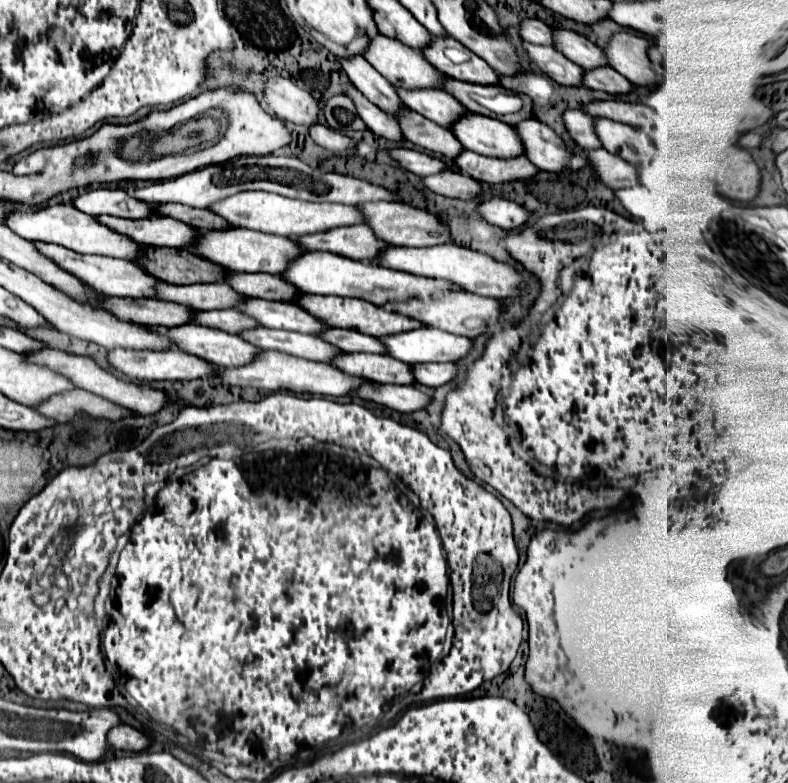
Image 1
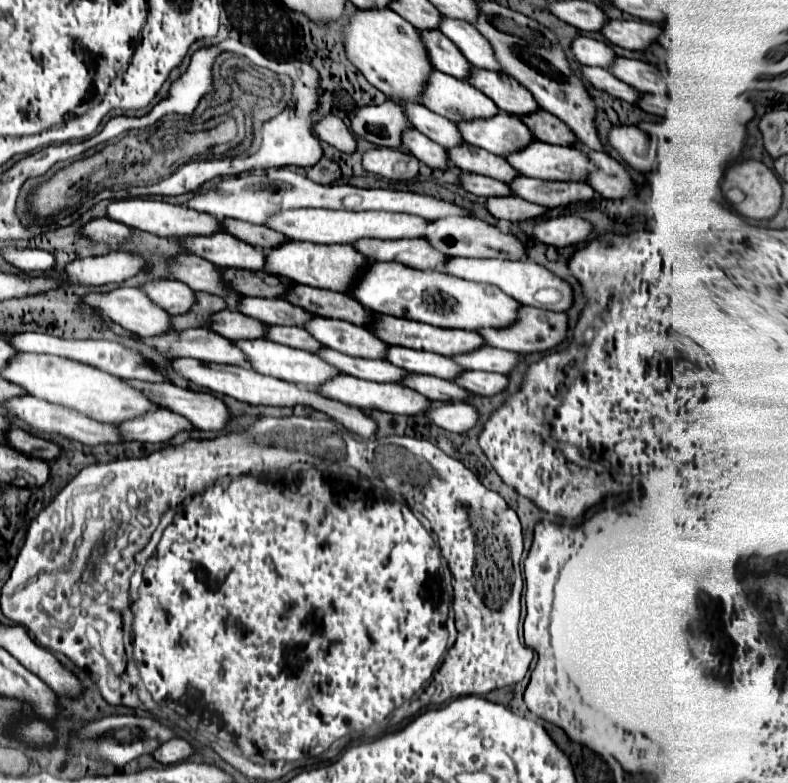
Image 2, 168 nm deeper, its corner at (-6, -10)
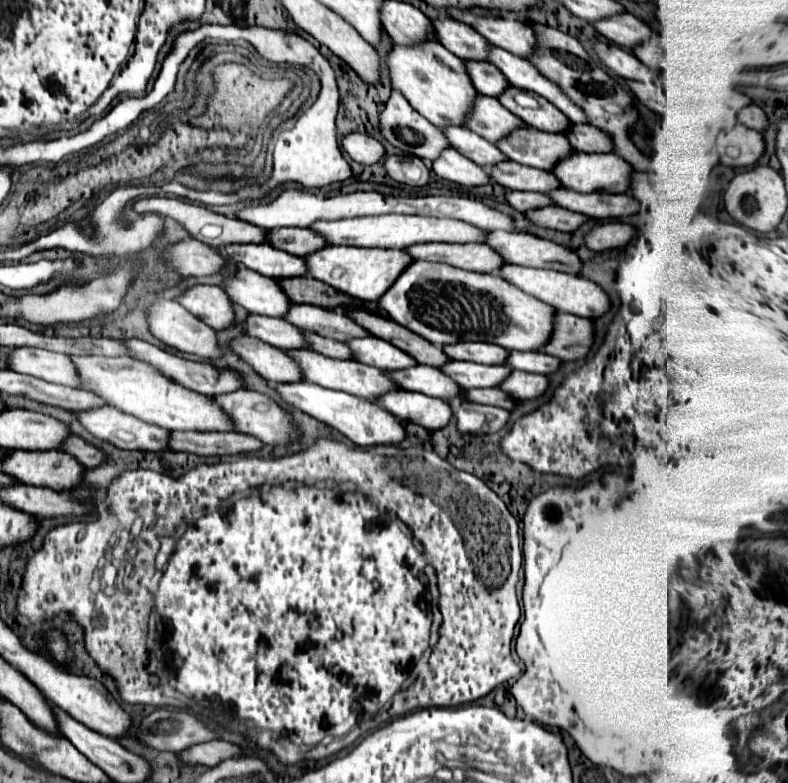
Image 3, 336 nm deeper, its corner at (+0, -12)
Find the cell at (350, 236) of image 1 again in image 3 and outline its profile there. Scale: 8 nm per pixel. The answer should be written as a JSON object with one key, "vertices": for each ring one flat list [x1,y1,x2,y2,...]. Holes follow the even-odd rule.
{"vertices":[[425,242,413,244,405,248,405,252,413,260,427,260,427,262,441,262,461,270,473,272,497,272,505,262,497,252,493,252,485,244,439,244,439,242]]}

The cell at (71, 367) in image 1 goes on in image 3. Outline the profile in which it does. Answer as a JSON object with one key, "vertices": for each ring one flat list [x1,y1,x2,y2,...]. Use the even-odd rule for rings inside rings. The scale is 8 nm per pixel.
{"vertices":[[237,390,237,392,229,392,229,394,217,394,211,398,215,400,215,404,219,404,219,408,223,412,227,412,227,416,233,424,233,432,237,432,237,434,249,434,271,446,287,444,297,436,297,428,295,428,291,416,273,398,269,398,265,394]]}

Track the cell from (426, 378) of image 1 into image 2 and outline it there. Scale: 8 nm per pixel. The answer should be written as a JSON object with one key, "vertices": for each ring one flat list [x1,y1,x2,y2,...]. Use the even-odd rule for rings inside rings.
{"vertices":[[465,372,459,378,455,378,455,382,475,394,481,396,493,396,503,392,509,386,509,376,505,374,491,374,491,372]]}

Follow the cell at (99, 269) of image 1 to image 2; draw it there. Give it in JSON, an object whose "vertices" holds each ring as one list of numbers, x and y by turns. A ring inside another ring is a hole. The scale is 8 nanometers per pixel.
{"vertices":[[153,280,147,282,141,290,145,290,149,298,153,298,173,316,189,312,197,302,195,292,185,282,179,280]]}

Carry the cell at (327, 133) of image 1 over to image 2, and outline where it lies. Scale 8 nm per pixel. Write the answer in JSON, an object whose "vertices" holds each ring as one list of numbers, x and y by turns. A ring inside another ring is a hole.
{"vertices":[[377,148,363,154,363,168,389,180,413,180,419,166,421,162,415,156,395,148]]}

